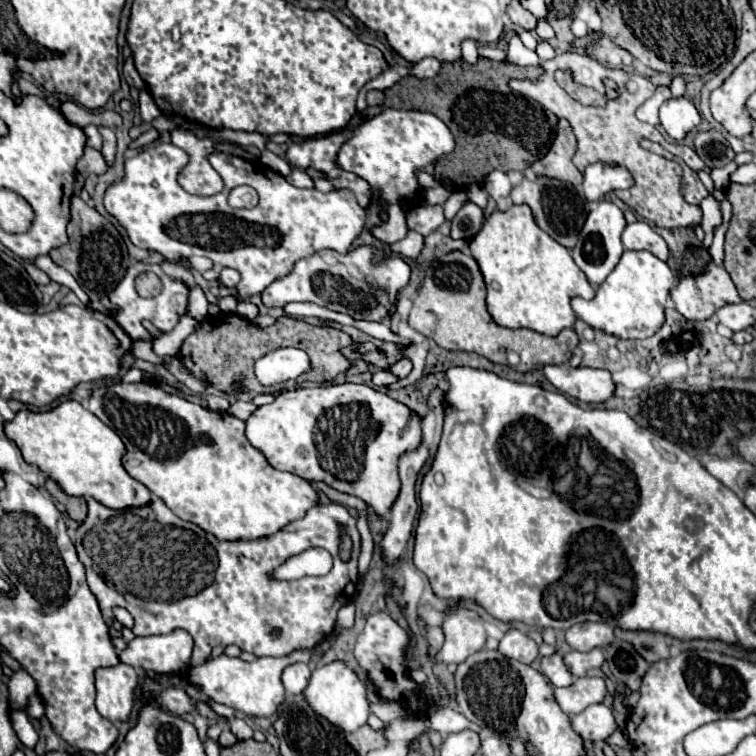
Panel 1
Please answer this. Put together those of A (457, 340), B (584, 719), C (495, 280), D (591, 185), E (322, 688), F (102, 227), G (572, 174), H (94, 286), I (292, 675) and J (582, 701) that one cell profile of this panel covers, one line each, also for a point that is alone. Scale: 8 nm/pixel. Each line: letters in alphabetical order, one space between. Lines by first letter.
A
B
C
D
E
F H
G
I
J

